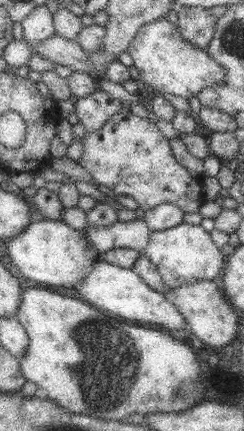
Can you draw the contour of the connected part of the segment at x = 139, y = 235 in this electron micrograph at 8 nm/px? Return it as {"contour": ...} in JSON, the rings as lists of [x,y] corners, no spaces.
{"contour":[[[135,218],[128,222],[116,221],[107,227],[86,230],[87,241],[98,253],[111,248],[129,248],[140,253],[148,242],[150,229],[142,220]]]}

